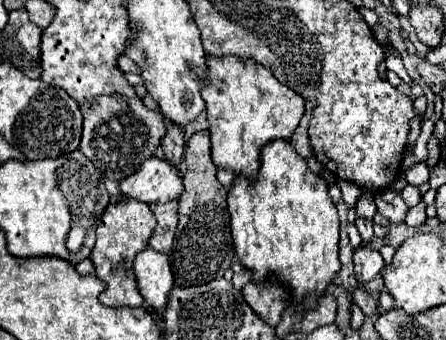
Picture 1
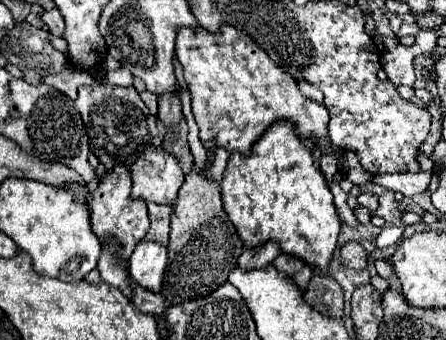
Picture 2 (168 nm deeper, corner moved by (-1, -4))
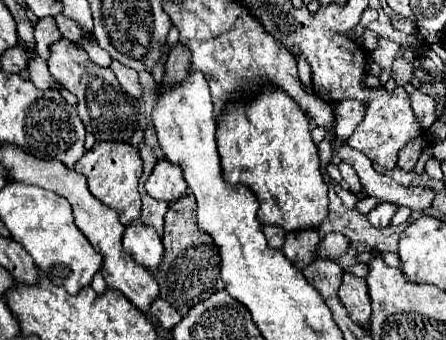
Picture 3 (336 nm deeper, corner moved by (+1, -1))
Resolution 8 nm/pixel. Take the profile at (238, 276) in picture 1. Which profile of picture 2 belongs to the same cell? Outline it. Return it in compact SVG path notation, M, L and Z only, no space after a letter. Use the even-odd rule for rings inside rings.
M267 241L265 245L259 245L259 247L253 247L253 249L245 249L243 255L239 257L239 267L243 267L243 269L263 269L279 253L281 253L279 245L273 243L273 241Z

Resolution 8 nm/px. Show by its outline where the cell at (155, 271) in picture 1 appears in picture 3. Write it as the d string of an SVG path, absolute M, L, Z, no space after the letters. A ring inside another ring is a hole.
M131 224L125 228L123 248L137 264L145 266L147 270L157 270L165 252L159 234L151 230L151 226L143 224Z

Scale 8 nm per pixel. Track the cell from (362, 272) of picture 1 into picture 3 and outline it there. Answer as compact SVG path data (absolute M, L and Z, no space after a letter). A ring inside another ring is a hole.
M327 234L317 248L317 254L325 254L331 260L341 258L351 248L351 240L345 234Z

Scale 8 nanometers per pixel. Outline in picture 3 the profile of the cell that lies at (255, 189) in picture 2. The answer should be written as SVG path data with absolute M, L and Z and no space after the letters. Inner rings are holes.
M263 90L251 106L235 106L235 110L227 110L229 114L223 116L217 124L217 148L221 156L221 168L225 182L247 186L257 202L257 220L261 224L281 226L285 230L315 230L329 216L329 198L327 198L327 184L323 182L323 174L319 168L317 146L309 134L309 120L299 110L293 98L283 94L283 90Z

